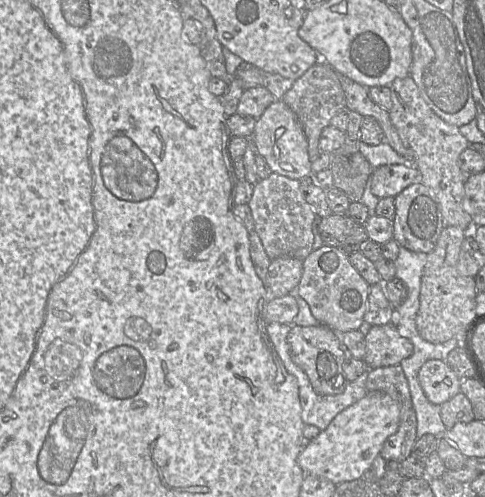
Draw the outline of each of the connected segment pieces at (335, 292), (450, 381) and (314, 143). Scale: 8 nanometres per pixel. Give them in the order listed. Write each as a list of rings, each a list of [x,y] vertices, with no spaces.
[[[327,245],[313,250],[303,260],[303,274],[296,288],[320,323],[342,333],[360,329],[367,309],[369,289],[370,285],[351,264],[349,255]]]
[[[444,360],[426,361],[420,368],[418,379],[427,399],[436,405],[460,392],[461,380]]]
[[[315,64],[301,77],[293,82],[292,87],[284,94],[282,101],[297,115],[307,142],[311,162],[321,153],[319,140],[324,128],[330,125],[331,119],[347,109],[346,97],[335,71],[328,64]]]

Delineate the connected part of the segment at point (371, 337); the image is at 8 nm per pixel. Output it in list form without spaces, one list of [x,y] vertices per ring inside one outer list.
[[[395,322],[367,326],[365,340],[364,362],[367,369],[400,365],[400,362],[410,357],[414,350],[411,340]]]

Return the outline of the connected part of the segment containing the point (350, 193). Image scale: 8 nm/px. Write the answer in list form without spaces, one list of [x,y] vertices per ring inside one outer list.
[[[332,154],[330,169],[334,187],[342,190],[351,202],[360,202],[374,170],[363,154]]]

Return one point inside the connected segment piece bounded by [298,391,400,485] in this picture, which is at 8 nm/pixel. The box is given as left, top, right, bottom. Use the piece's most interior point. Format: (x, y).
(342, 452)

